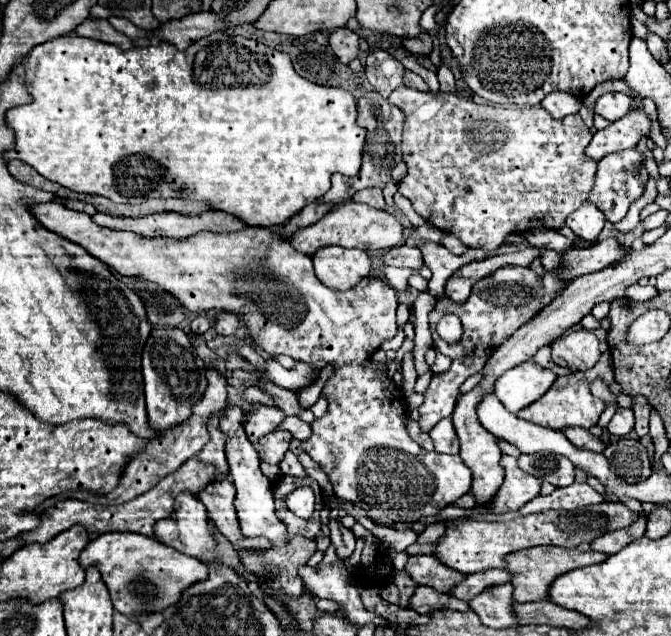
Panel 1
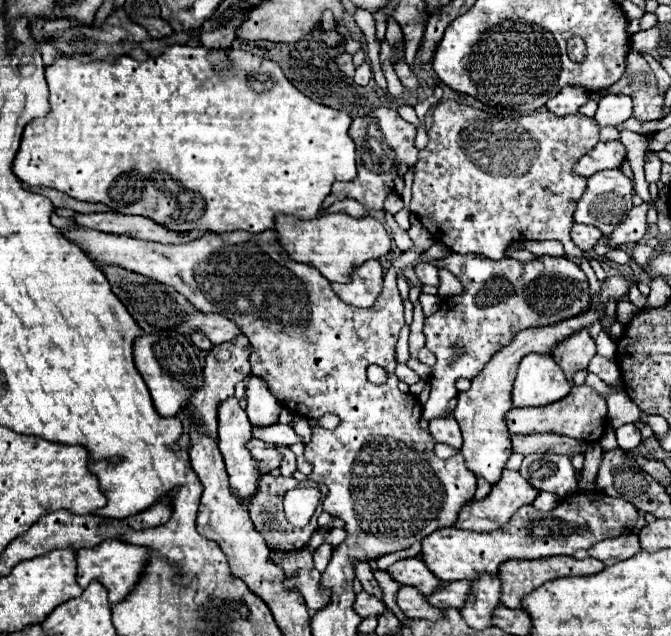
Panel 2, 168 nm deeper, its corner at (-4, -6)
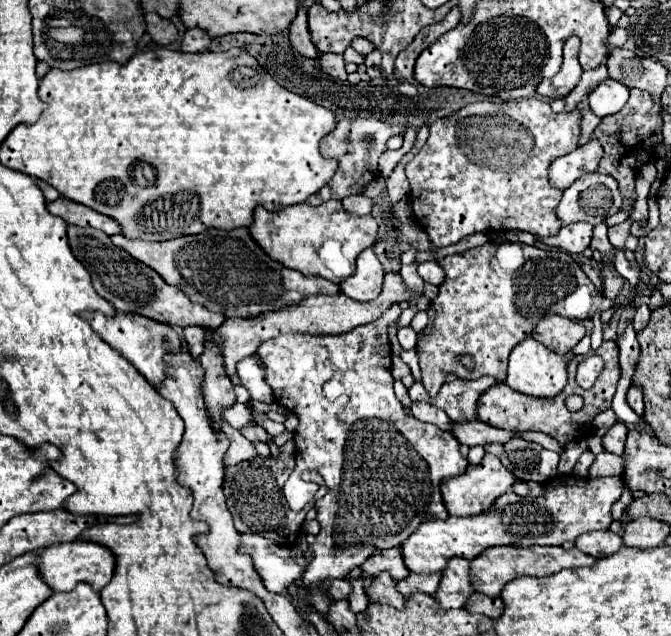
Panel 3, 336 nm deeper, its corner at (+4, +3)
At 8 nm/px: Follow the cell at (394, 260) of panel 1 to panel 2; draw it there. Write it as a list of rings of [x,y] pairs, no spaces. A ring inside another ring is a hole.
[[[420,262],[420,264],[416,264],[414,272],[416,272],[416,276],[418,276],[418,280],[420,280],[422,284],[438,286],[438,282],[440,282],[440,280],[438,280],[438,268],[432,266],[432,264],[428,264],[428,262]]]

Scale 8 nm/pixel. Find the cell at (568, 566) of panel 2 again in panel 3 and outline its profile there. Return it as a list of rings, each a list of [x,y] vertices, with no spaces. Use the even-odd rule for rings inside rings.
[[[532,545],[528,549],[522,547],[492,547],[486,549],[482,555],[478,555],[476,559],[470,561],[470,569],[472,569],[472,585],[476,587],[478,593],[484,593],[488,597],[498,597],[502,587],[518,577],[546,577],[552,573],[558,573],[560,569],[570,569],[570,567],[586,567],[586,565],[594,565],[594,557],[578,551],[576,547],[566,551],[562,547],[540,547],[540,545]]]

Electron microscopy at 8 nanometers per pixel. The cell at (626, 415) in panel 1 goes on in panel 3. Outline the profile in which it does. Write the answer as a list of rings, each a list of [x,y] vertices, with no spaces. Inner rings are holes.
[[[616,423],[602,439],[602,447],[604,451],[608,453],[614,453],[614,455],[622,455],[624,453],[624,443],[626,443],[626,435],[628,435],[628,429],[624,423]]]

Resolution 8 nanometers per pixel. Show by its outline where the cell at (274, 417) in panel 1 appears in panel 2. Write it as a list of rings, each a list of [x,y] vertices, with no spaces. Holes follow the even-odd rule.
[[[250,378],[246,386],[246,414],[254,428],[266,428],[278,422],[278,414],[282,410],[280,402],[268,392],[268,386],[260,378]]]

